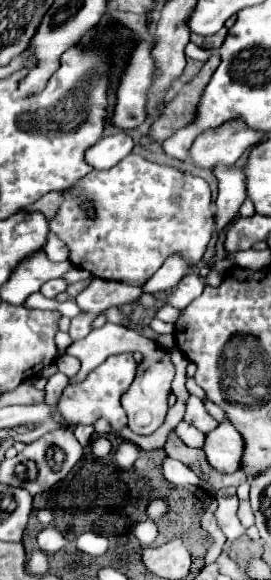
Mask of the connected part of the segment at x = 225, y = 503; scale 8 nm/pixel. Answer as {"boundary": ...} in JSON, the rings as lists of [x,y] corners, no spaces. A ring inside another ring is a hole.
{"boundary":[[[221,488],[217,492],[217,522],[219,522],[219,528],[223,530],[223,534],[227,536],[229,542],[233,542],[235,538],[243,536],[245,534],[245,528],[241,526],[239,518],[237,518],[237,508],[239,508],[239,498],[235,494],[235,488]]]}

